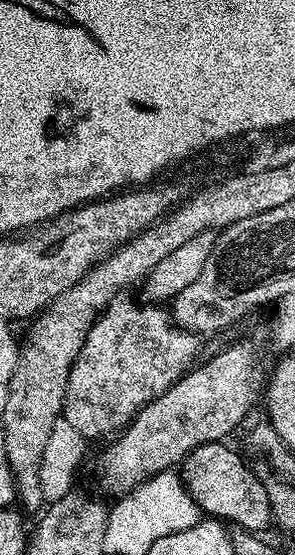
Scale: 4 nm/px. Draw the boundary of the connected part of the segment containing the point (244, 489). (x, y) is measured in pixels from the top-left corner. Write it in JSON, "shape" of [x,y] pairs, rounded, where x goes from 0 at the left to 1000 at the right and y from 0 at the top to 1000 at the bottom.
{"shape":[[[712,796],[695,804],[671,804],[651,818],[637,818],[614,834],[614,867],[631,877],[631,890],[661,905],[678,921],[746,919],[749,924],[773,926],[790,939],[810,941],[797,944],[851,959],[878,959],[902,941],[922,939],[902,874],[888,867],[878,870],[864,863],[861,850],[756,796]]]}

